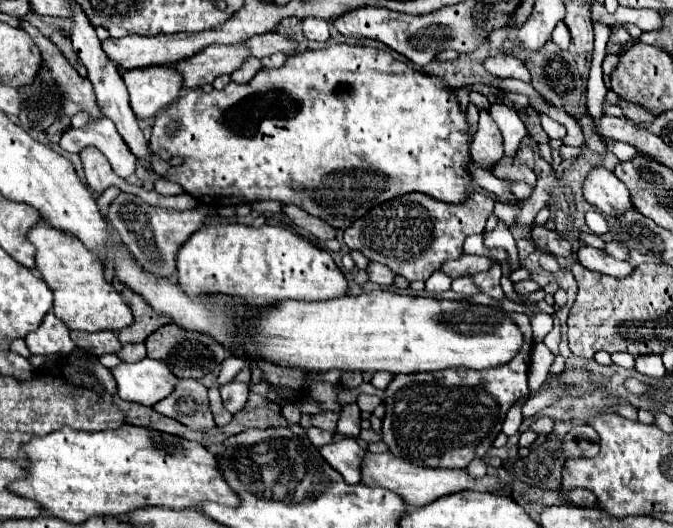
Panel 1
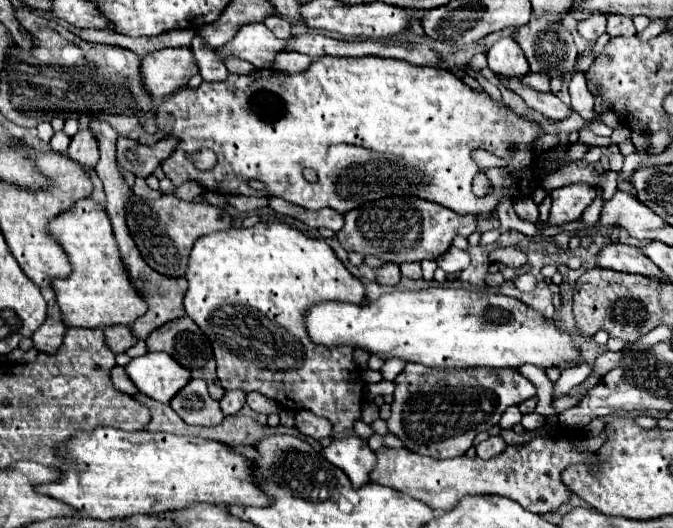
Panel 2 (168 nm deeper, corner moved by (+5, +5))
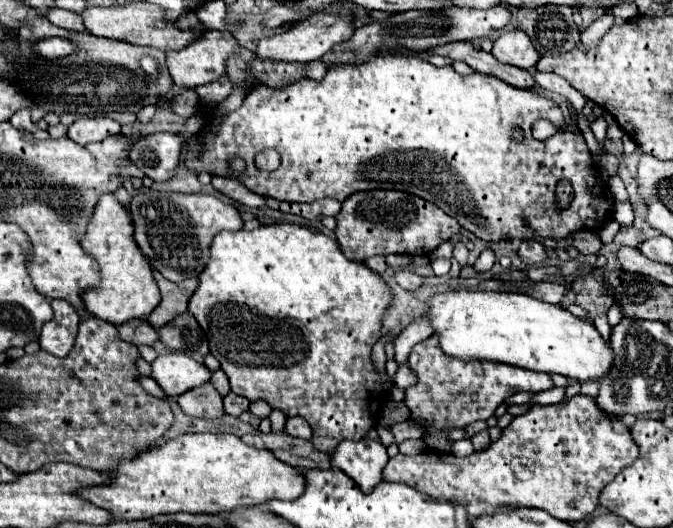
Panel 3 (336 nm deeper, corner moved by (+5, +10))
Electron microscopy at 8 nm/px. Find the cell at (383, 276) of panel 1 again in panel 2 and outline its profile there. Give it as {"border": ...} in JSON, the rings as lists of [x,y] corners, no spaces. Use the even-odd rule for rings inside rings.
{"border":[[[386,264],[382,268],[376,270],[378,274],[378,282],[384,286],[396,286],[400,282],[400,268],[398,264]]]}

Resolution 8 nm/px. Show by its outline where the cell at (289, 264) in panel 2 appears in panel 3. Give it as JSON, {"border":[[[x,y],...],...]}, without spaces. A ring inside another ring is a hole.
{"border":[[[274,223],[274,225],[260,225],[252,231],[246,231],[246,229],[220,231],[212,239],[210,261],[204,267],[204,271],[198,275],[198,289],[192,293],[192,297],[188,301],[188,311],[196,317],[196,321],[204,329],[208,343],[210,343],[210,353],[220,361],[222,371],[228,375],[230,387],[234,393],[238,393],[246,399],[264,399],[272,405],[272,409],[282,409],[286,413],[286,417],[294,417],[294,415],[304,417],[314,431],[314,437],[310,439],[312,445],[322,453],[332,453],[340,441],[362,439],[366,435],[366,431],[370,427],[374,427],[374,423],[376,423],[376,413],[378,413],[384,393],[382,393],[380,377],[378,377],[374,365],[370,363],[372,361],[370,351],[372,351],[372,345],[380,339],[380,325],[382,325],[382,317],[386,313],[390,299],[392,299],[392,291],[380,279],[380,275],[370,271],[364,263],[346,259],[344,253],[338,249],[336,241],[332,241],[328,235],[314,233],[300,225]]]}

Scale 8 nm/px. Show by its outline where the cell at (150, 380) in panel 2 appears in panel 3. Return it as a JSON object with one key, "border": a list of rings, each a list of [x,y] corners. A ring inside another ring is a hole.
{"border":[[[166,353],[158,355],[150,363],[150,377],[166,391],[170,397],[178,397],[184,391],[198,387],[210,379],[210,369],[186,353]]]}

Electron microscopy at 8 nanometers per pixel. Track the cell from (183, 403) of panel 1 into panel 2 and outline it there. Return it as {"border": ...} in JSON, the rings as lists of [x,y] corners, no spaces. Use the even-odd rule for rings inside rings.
{"border":[[[204,380],[188,382],[188,386],[184,386],[176,398],[172,398],[170,406],[186,424],[216,426],[224,420],[220,404],[210,398]]]}

